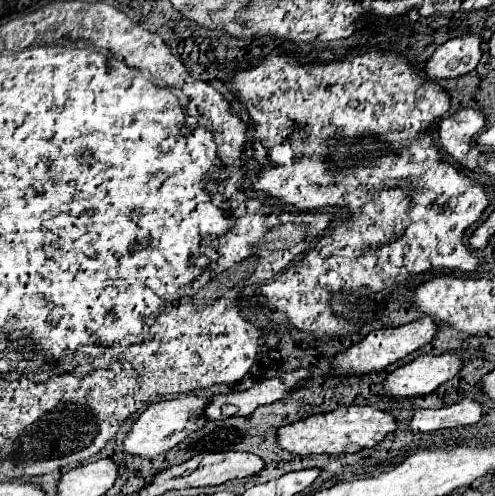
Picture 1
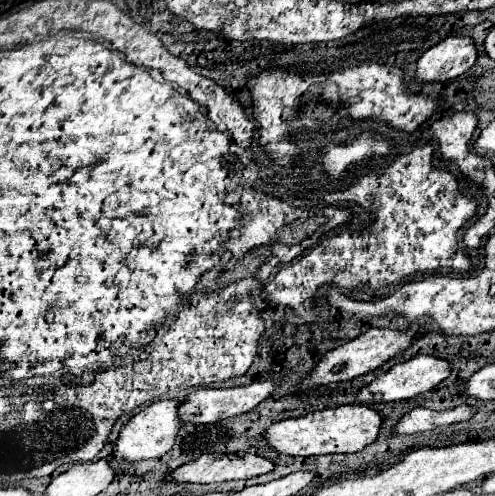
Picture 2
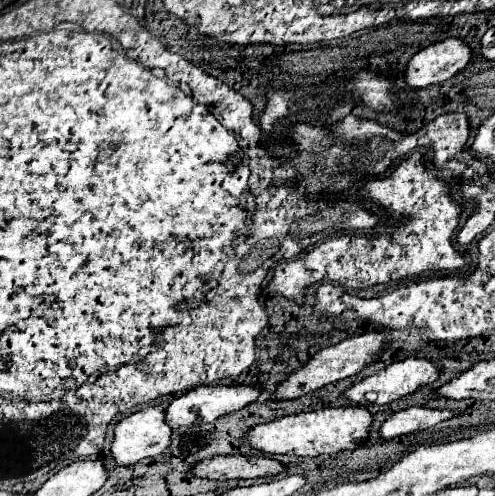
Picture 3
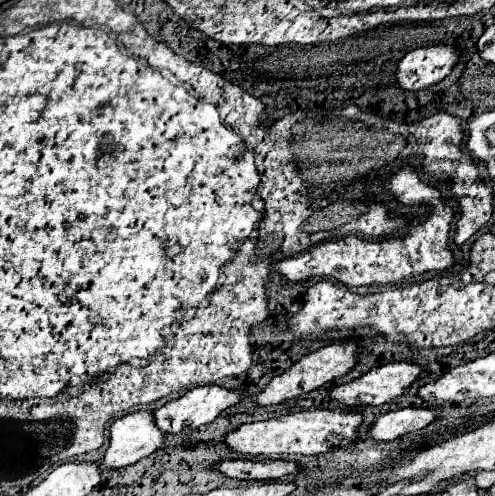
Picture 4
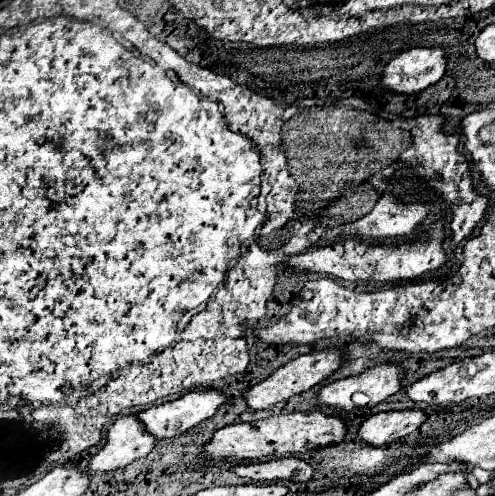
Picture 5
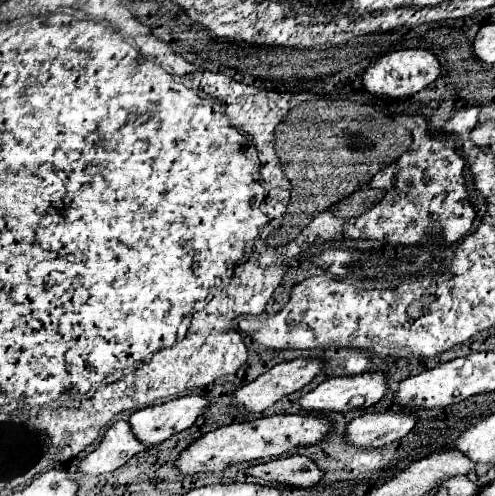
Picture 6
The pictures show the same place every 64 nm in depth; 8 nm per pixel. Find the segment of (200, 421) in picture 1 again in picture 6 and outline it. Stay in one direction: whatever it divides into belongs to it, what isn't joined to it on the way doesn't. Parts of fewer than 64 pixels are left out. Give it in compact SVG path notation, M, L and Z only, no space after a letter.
M116 420L104 434L104 440L98 444L98 448L82 458L80 470L90 476L114 472L116 468L124 466L132 456L144 450L148 450L148 446L136 438L130 422Z

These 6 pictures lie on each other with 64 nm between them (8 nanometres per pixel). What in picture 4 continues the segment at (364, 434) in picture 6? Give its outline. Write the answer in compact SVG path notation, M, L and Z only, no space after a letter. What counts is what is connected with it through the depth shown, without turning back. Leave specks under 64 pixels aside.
M402 408L402 410L378 416L370 434L378 442L390 442L408 432L426 428L436 418L438 418L438 414L428 408Z

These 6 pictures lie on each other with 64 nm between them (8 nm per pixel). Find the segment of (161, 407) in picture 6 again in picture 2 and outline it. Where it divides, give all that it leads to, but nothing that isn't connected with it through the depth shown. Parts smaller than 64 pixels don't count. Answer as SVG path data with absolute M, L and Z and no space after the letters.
M264 380L240 388L200 388L180 406L180 420L192 424L218 422L230 416L246 414L262 400L274 396L278 382Z

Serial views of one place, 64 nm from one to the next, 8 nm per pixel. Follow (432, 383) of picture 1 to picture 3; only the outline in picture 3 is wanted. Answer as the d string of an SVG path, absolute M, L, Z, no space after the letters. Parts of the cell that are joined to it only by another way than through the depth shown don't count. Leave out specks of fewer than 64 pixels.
M406 358L402 362L390 364L386 370L354 384L346 398L356 404L370 404L366 394L374 392L376 400L372 404L390 404L404 396L414 394L418 388L436 382L440 376L440 366L426 358Z

